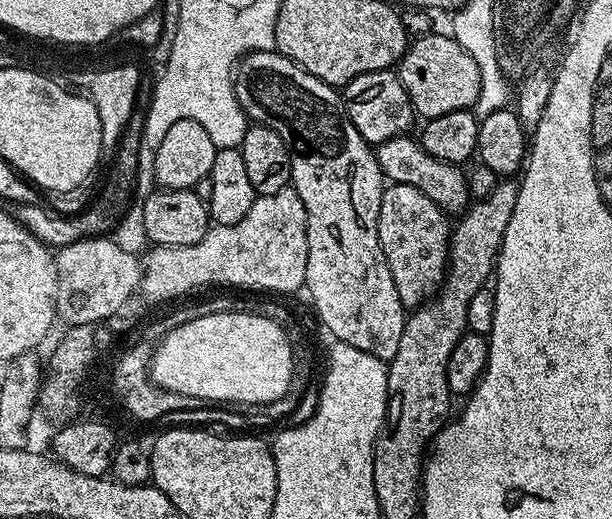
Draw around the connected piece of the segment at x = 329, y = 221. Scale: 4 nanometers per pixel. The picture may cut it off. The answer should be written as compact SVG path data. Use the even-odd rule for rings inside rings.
M276 51L248 53L246 57L242 57L235 70L233 90L250 122L264 123L267 127L271 127L271 131L275 131L279 135L279 139L283 139L283 143L289 145L289 151L293 155L291 185L296 189L299 199L303 199L303 207L307 211L307 275L305 276L304 288L309 289L309 297L313 300L313 309L317 312L318 319L337 336L336 340L340 344L350 345L367 355L388 363L395 355L395 351L399 351L399 339L403 339L407 309L401 304L399 291L395 291L395 279L391 279L391 267L387 267L387 259L383 255L383 247L379 243L379 235L377 234L379 207L381 206L381 196L385 194L387 188L387 178L381 172L374 146L366 143L363 135L359 135L359 131L355 131L355 123L351 123L351 119L345 114L342 94L334 86L315 79L315 75L311 75L303 67L299 67L291 59L287 59L282 53Z

